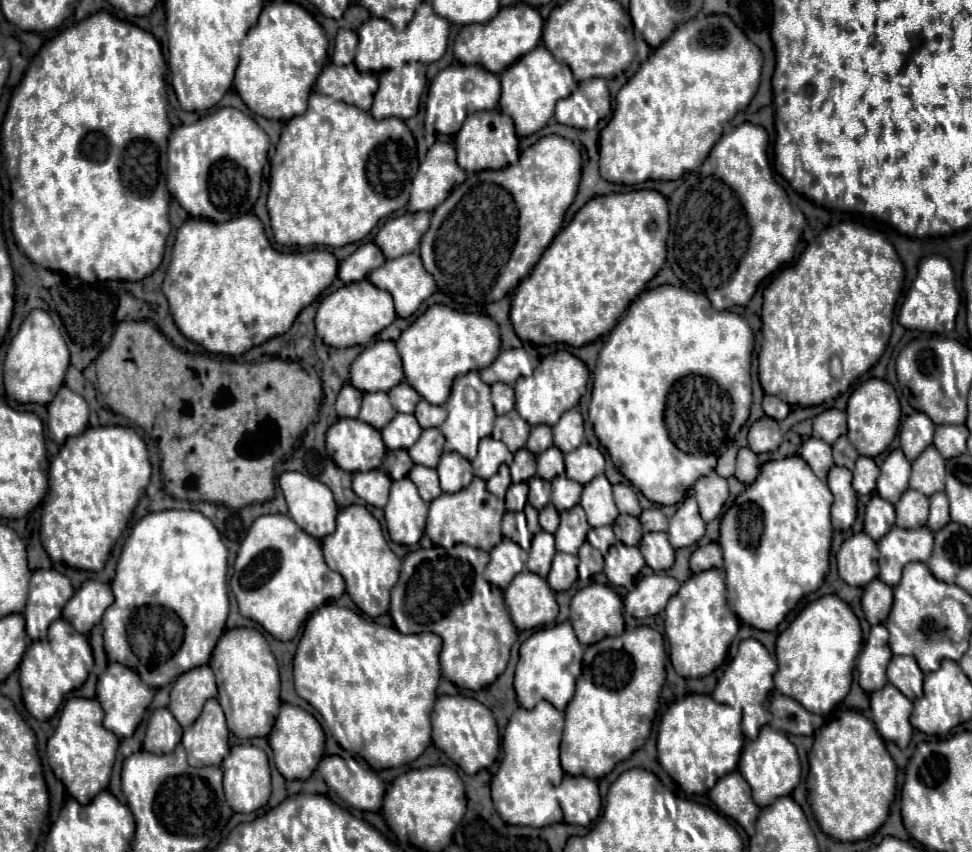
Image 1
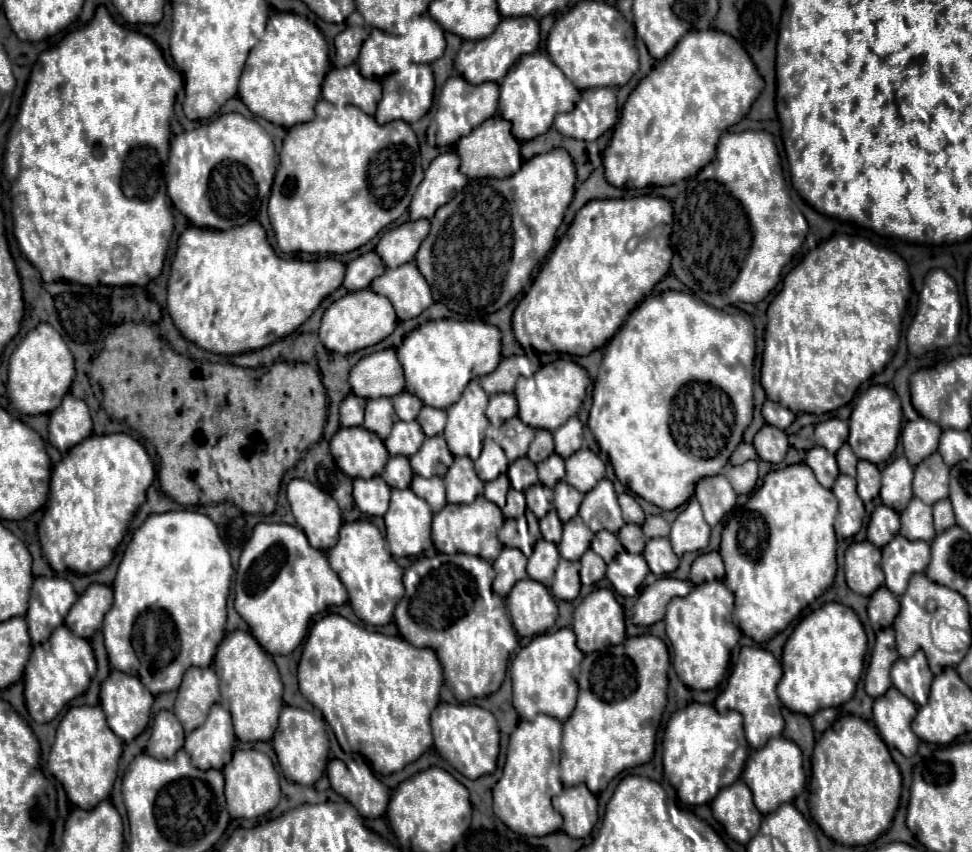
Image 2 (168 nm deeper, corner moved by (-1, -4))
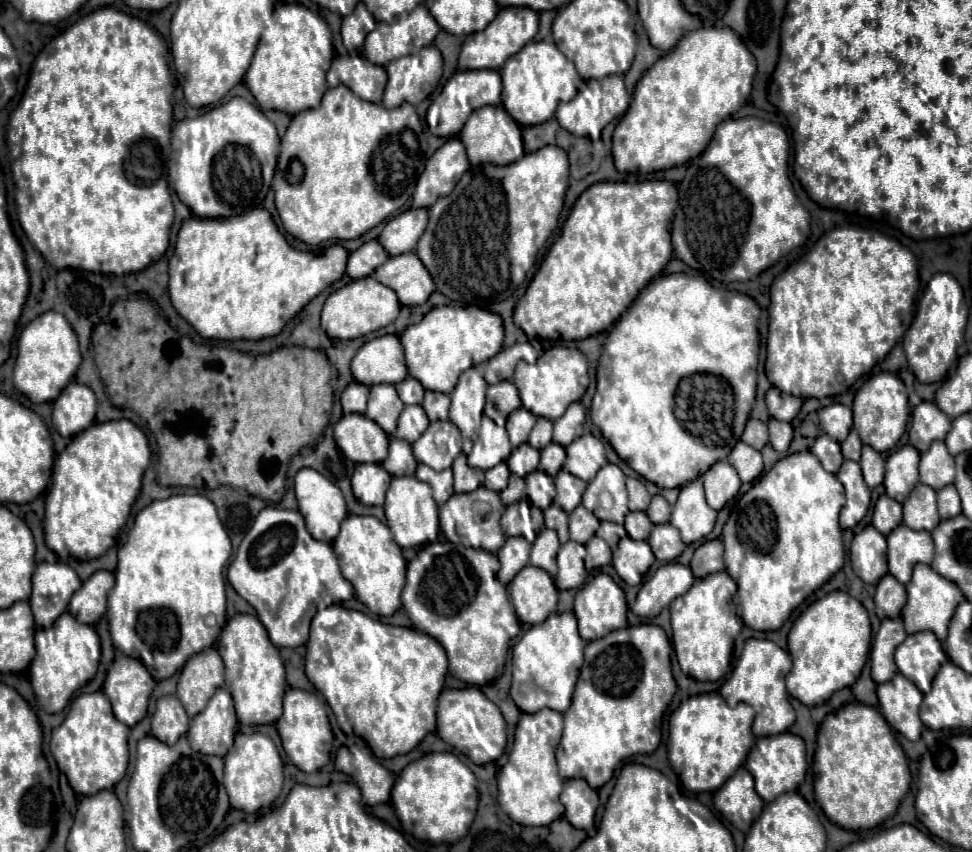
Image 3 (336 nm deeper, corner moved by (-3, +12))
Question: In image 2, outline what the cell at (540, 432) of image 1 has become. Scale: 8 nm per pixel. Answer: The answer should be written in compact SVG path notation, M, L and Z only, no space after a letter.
M537 430L535 440L533 440L531 446L529 446L527 458L529 458L531 462L539 464L539 462L543 462L547 456L551 456L553 450L555 450L555 446L553 446L553 436L551 436L551 432L547 432L547 430Z

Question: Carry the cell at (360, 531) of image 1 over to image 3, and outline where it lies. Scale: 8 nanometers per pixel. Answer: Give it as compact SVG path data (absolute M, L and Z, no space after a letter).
M349 514L341 522L341 532L333 540L335 554L341 564L343 576L353 584L355 596L379 616L391 616L401 608L401 588L405 586L405 566L407 560L401 548L395 544L389 526L375 516Z

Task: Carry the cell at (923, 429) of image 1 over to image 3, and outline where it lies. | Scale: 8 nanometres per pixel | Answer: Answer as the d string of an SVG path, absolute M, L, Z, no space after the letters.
M921 402L913 408L911 426L909 426L909 444L919 452L925 452L933 440L943 440L949 432L949 416L937 408L933 402Z

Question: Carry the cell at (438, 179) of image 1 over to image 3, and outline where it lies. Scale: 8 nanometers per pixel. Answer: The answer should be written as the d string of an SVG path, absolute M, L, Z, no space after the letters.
M449 138L425 164L423 174L417 180L413 192L415 208L429 208L435 204L439 196L451 192L461 180L461 176L469 170L469 160L465 146L459 138Z

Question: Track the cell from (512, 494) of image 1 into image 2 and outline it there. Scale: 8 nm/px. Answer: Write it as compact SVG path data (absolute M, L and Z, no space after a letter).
M511 488L511 492L507 494L505 508L503 508L503 516L519 518L523 514L525 514L525 496L523 496L523 492L517 492Z

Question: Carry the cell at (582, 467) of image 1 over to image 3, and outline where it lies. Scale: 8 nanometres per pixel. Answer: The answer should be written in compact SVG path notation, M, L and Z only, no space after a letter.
M585 434L585 436L577 438L573 444L569 444L565 448L565 452L567 452L567 460L565 460L563 468L573 472L577 478L581 478L585 482L593 480L597 470L607 464L605 446L593 434Z

